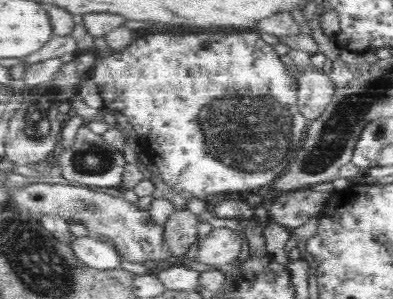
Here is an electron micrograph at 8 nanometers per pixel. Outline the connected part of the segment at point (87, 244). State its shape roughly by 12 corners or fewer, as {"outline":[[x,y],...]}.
{"outline":[[89,235],[71,244],[88,267],[122,269],[122,256],[111,242]]}

